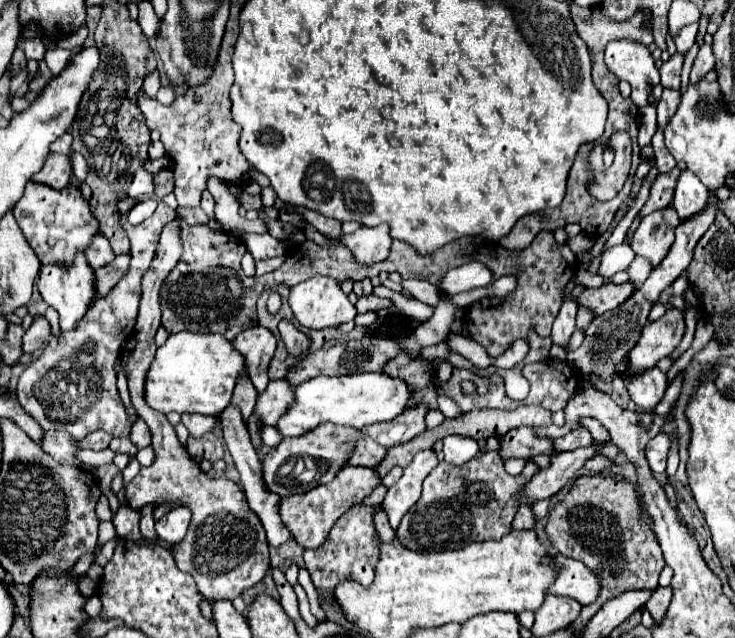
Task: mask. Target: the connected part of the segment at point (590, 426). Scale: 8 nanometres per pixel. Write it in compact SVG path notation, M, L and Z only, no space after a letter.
M584 417L584 419L580 419L580 425L586 427L596 441L608 441L608 431L606 431L606 427L598 419Z

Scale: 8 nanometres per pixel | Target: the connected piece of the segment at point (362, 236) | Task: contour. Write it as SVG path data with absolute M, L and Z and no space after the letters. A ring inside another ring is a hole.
M380 223L376 227L360 227L356 233L342 234L336 240L342 241L354 253L356 261L364 265L384 261L392 245L388 223Z

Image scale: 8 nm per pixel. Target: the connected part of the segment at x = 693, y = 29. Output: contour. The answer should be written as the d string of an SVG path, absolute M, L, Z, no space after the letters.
M692 23L692 25L682 27L682 31L674 37L676 47L678 47L678 53L688 53L688 49L690 49L690 47L694 45L694 41L696 41L696 33L698 33L698 23Z

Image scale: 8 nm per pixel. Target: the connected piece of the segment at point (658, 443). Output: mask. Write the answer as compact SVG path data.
M660 433L656 435L648 445L646 445L646 459L648 465L654 473L664 473L666 471L666 461L668 461L668 453L672 443L676 441L676 435L672 433Z

